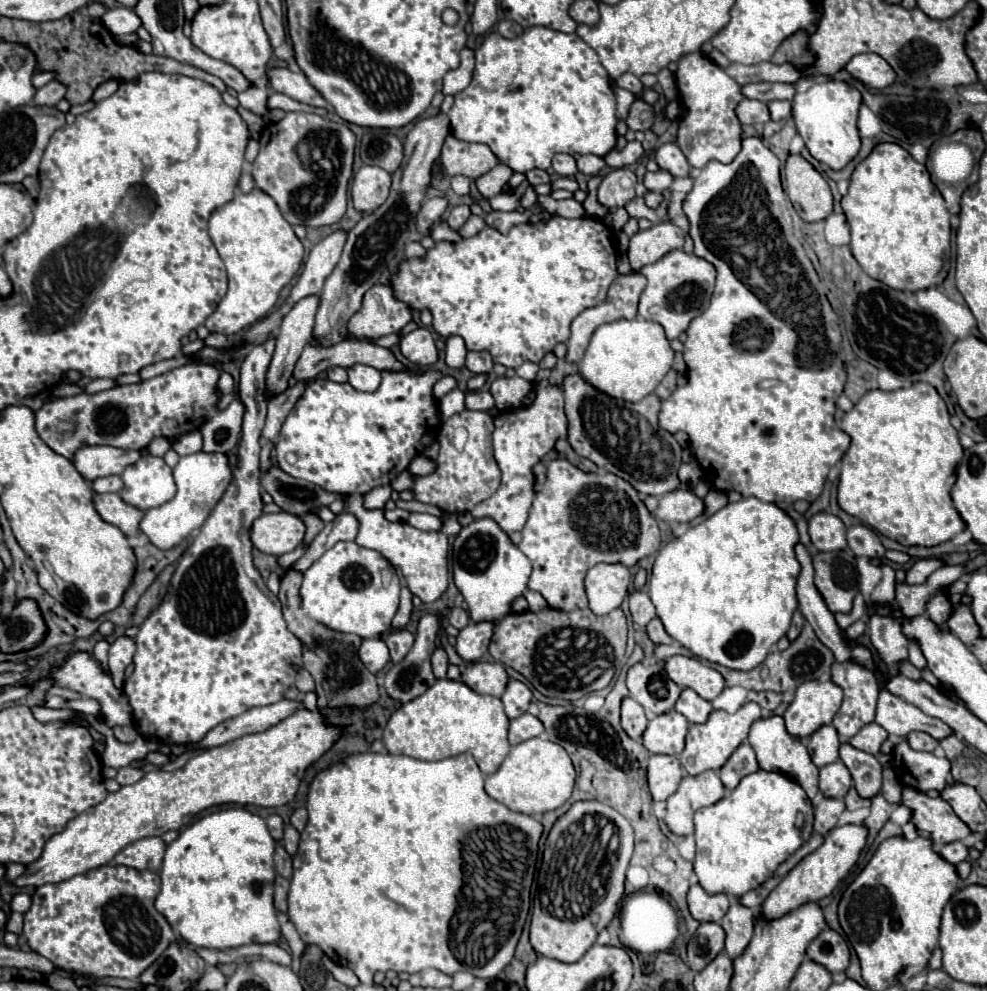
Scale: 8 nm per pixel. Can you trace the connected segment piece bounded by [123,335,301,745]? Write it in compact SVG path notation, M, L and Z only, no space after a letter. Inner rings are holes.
M269 335L265 343L251 347L241 365L241 381L237 391L245 405L245 417L233 479L221 501L213 507L213 513L207 517L205 525L199 529L183 557L179 559L161 605L145 619L135 637L135 671L125 681L123 691L127 687L127 699L133 709L137 731L141 735L161 739L163 743L197 743L209 729L213 729L221 721L241 715L251 707L281 701L285 691L293 685L297 669L301 667L301 641L293 633L289 633L279 599L265 587L261 573L253 565L251 525L263 515L263 501L259 491L259 447L261 429L267 415L267 401L263 393L265 373L273 349L275 337Z

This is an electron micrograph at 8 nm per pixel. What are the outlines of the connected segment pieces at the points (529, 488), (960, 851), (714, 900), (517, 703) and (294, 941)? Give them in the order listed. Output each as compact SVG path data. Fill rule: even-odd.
M555 385L539 389L531 405L499 413L495 417L493 451L497 465L501 469L501 485L489 499L475 505L471 515L475 519L491 517L507 533L521 531L535 497L533 465L537 465L549 451L555 449L555 443L565 437L567 437L567 415L563 409L563 391Z
M953 841L953 843L941 845L941 847L937 847L937 853L939 853L947 863L953 863L953 865L957 865L959 861L965 861L965 859L967 859L967 847L965 847L961 841Z
M693 885L687 893L687 903L689 903L689 911L691 915L699 921L699 923L707 923L707 921L721 921L721 917L727 913L729 909L729 899L727 895L719 893L719 895L707 895L701 885Z
M509 681L505 693L501 695L501 701L505 705L505 713L509 719L515 719L523 713L527 713L527 707L529 707L529 701L531 701L531 691L525 683L521 681Z
M279 912L277 914L278 922L280 924L280 930L282 936L288 941L288 944L292 951L292 969L298 973L300 969L300 955L303 953L305 943L301 940L297 930L293 923L289 920L288 916L284 913Z

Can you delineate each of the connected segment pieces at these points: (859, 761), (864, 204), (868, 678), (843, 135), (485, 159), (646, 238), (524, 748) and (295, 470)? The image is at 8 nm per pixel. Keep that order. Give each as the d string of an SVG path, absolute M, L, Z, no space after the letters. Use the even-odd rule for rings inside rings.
M841 745L839 757L851 771L853 785L863 799L873 799L881 791L881 765L875 755L853 749L851 745Z
M895 143L877 145L873 153L855 167L849 193L843 197L841 207L851 227L851 253L869 277L899 291L921 291L945 281L951 251L949 211L925 165L919 165L903 147Z
M837 661L831 665L831 681L845 693L833 727L843 739L851 739L859 729L875 721L879 683L869 669Z
M815 81L805 93L795 93L793 119L797 133L803 137L809 153L829 165L833 171L841 171L861 149L857 131L857 115L861 107L861 93L845 81Z
M447 135L439 155L439 165L445 175L449 177L465 175L473 181L489 173L497 163L499 163L497 157L491 153L487 145L465 143L455 139L453 135Z
M659 223L635 233L629 243L629 261L633 271L639 271L641 267L659 261L675 249L681 249L683 243L685 233L673 223Z
M539 737L515 745L501 767L493 775L485 777L485 791L489 797L507 805L511 811L525 815L543 815L545 811L561 807L571 797L573 785L575 769L565 749L553 741Z
M427 369L427 371L419 371L419 373L411 373L411 371L381 371L381 385L375 393L363 393L363 391L355 391L351 385L345 385L345 383L333 383L329 379L315 379L311 381L307 387L305 387L305 393L301 395L301 399L297 401L297 405L293 407L293 411L289 413L289 417L285 419L283 423L283 429L277 437L277 445L275 445L275 459L277 459L277 467L281 471L285 471L287 475L291 477L297 477L297 479L305 479L309 483L315 483L319 485L321 489L325 491L331 491L331 493L339 493L339 495L365 495L369 493L371 489L379 487L379 485L387 485L395 479L395 475L399 475L401 471L405 471L411 463L411 459L417 455L417 453L423 453L437 437L439 433L439 427L441 427L441 417L439 417L439 409L437 409L437 399L433 395L433 385L441 379L443 375L435 369Z

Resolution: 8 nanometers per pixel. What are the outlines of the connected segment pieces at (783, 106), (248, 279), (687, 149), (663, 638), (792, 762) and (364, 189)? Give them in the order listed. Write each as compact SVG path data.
M771 101L769 103L769 113L773 121L787 119L791 115L791 101Z
M253 189L247 195L241 193L219 207L209 219L209 237L225 263L229 291L215 313L205 321L205 327L211 333L235 335L261 321L275 307L279 291L297 275L305 249L291 225L279 213L277 203L259 189Z
M691 53L681 57L679 69L675 73L679 103L685 109L685 117L679 121L677 145L685 153L691 167L705 167L709 161L731 163L739 151L743 141L741 121L735 115L735 107L745 97L741 87L711 59L703 53Z
M655 617L649 625L647 625L647 635L649 635L649 639L653 641L653 643L671 643L673 639L665 633L665 629L663 629L663 625L661 625L661 621Z
M767 717L767 719L755 721L751 725L751 731L749 731L749 739L747 741L753 747L753 751L757 753L757 761L759 761L759 767L763 771L779 771L779 773L791 777L793 781L797 781L805 789L805 793L807 793L809 799L815 797L819 769L813 765L807 747L797 737L791 737L787 733L785 723L783 723L783 717Z
M363 165L355 173L353 185L351 185L353 207L357 211L373 211L385 203L389 189L391 189L389 173L371 165Z

